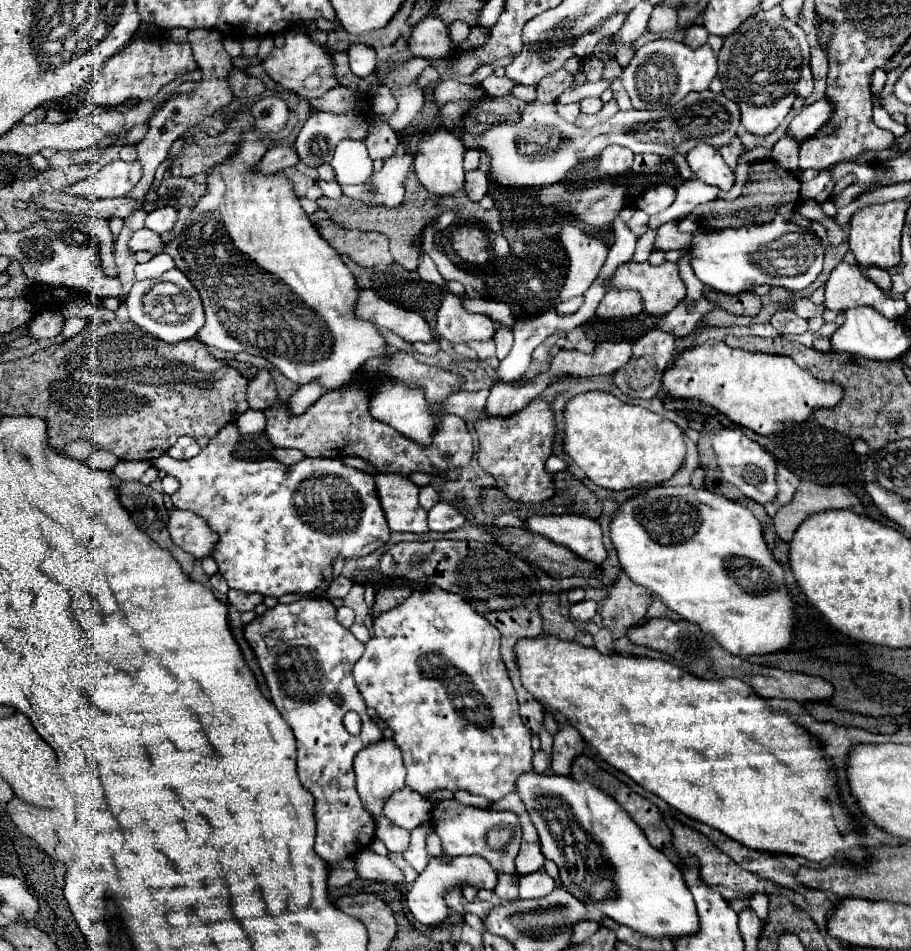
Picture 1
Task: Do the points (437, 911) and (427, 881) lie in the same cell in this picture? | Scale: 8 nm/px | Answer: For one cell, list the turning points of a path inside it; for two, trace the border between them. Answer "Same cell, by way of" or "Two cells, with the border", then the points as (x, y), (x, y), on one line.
Same cell, by way of (431, 896)

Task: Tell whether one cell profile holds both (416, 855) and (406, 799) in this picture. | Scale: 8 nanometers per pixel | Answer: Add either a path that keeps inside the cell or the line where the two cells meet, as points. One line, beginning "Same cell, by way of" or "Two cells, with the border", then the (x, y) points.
Two cells, with the border (410, 830), (416, 829), (417, 827), (420, 827), (421, 825), (430, 822)

